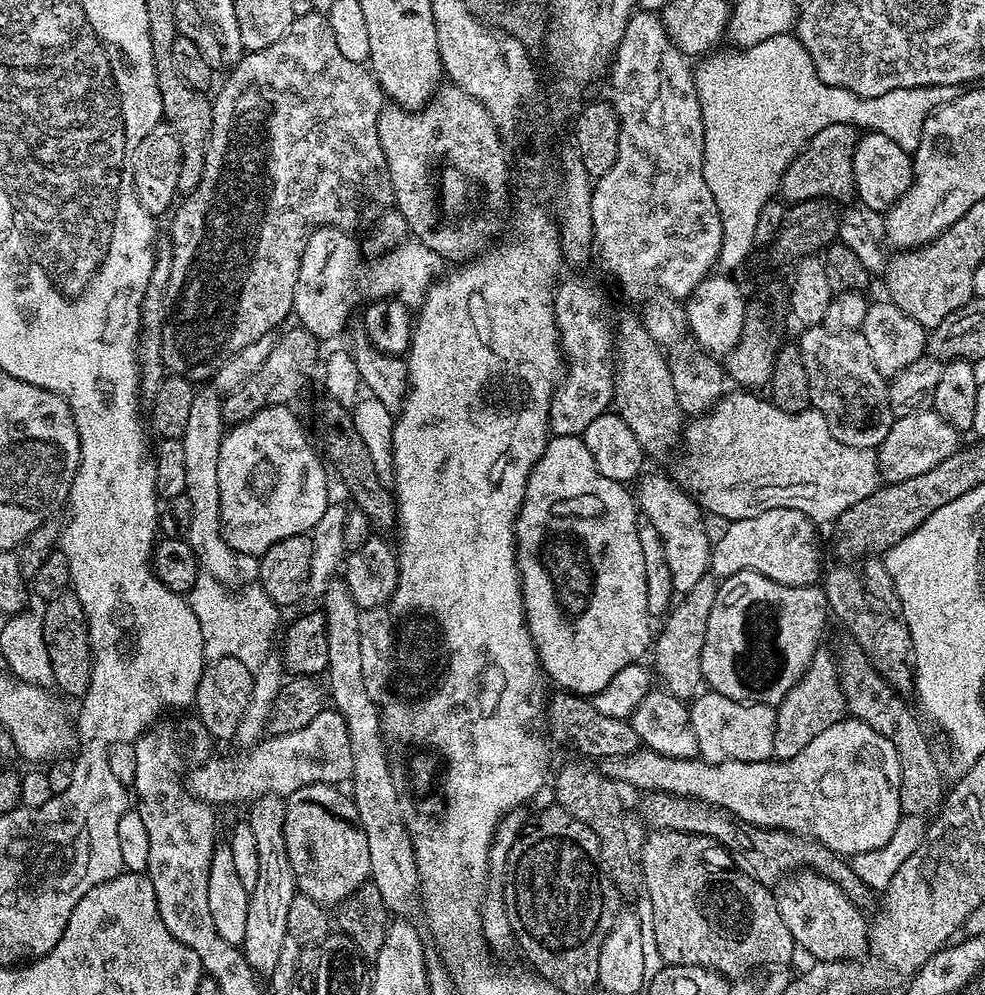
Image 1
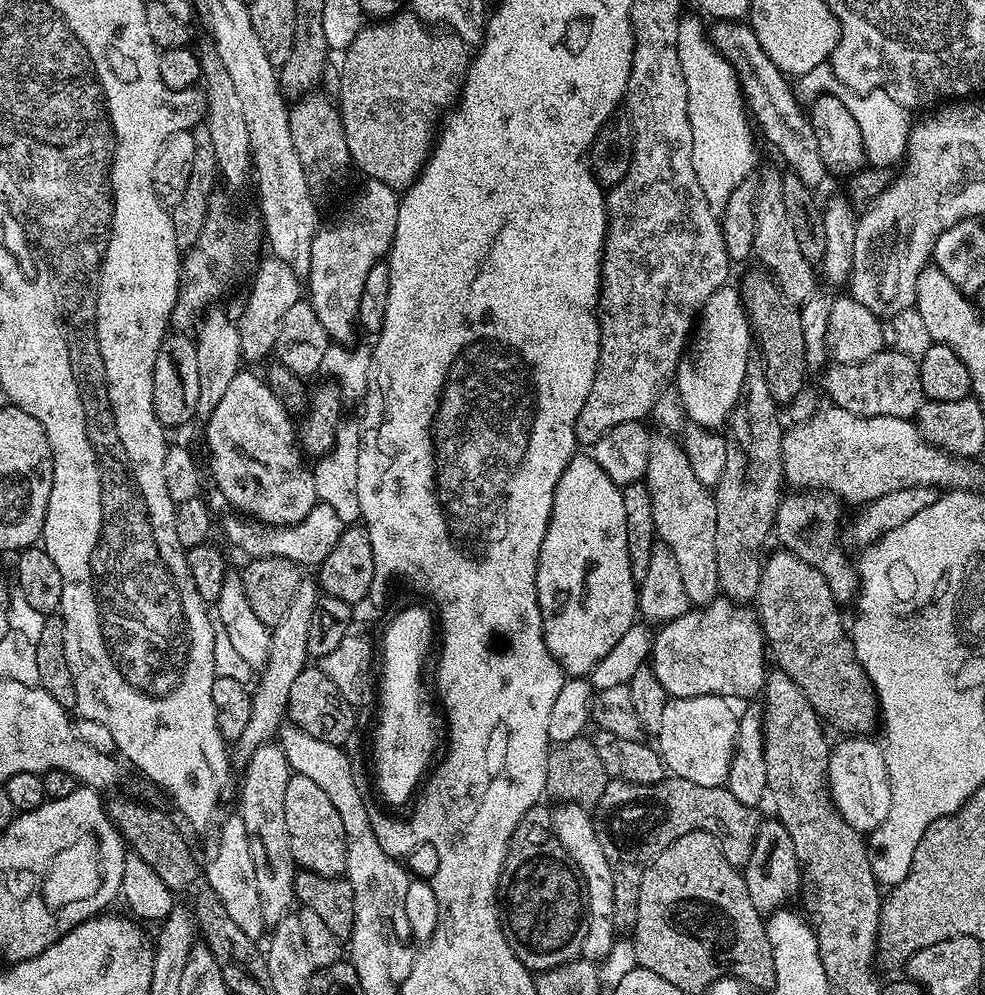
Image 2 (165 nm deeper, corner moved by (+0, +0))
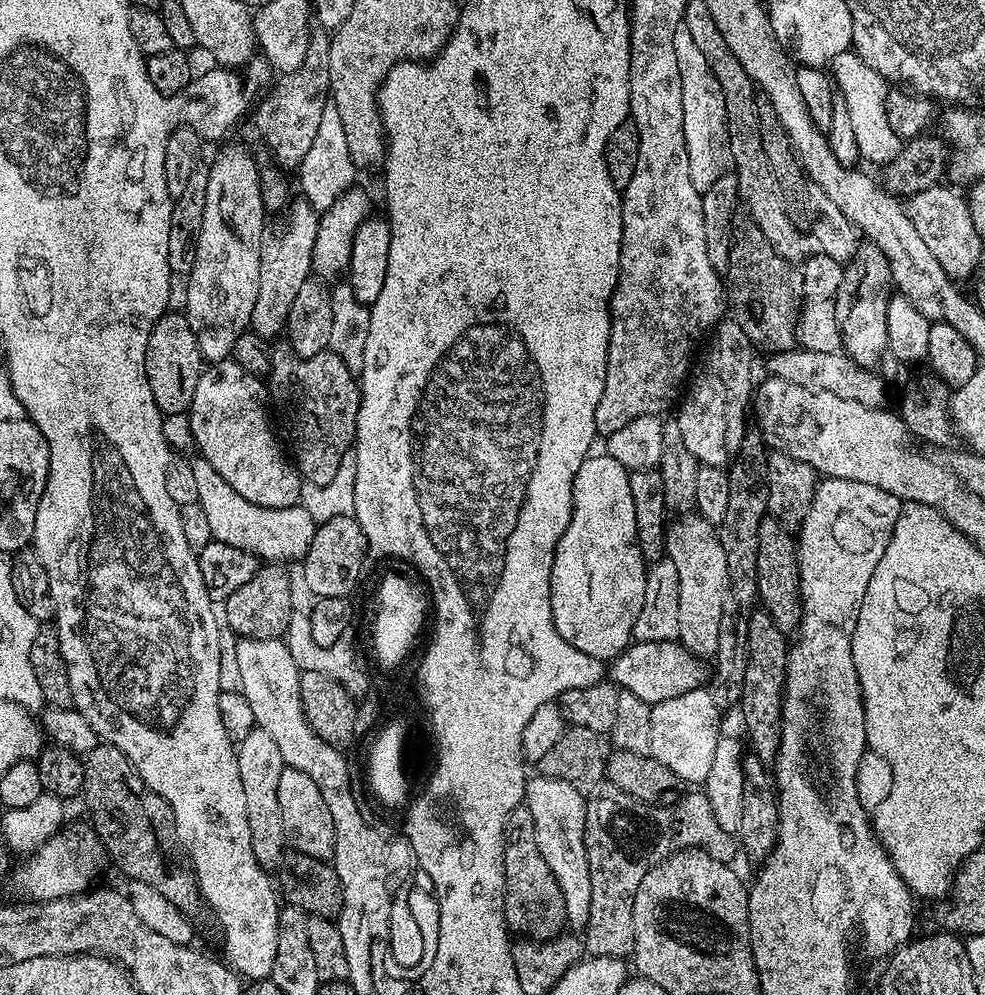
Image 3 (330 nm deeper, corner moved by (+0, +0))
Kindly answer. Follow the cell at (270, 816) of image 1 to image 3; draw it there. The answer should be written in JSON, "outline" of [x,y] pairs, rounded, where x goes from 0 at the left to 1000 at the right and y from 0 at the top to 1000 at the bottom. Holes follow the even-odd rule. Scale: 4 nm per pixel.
{"outline":[[[257,732],[254,738],[240,748],[240,765],[242,766],[242,782],[246,782],[246,795],[250,802],[250,826],[254,826],[254,851],[258,854],[258,862],[262,870],[270,874],[279,874],[284,870],[284,864],[290,855],[290,845],[286,834],[286,817],[282,810],[282,781],[290,771],[286,762],[286,754],[278,747],[278,741],[270,738],[270,734]]]}

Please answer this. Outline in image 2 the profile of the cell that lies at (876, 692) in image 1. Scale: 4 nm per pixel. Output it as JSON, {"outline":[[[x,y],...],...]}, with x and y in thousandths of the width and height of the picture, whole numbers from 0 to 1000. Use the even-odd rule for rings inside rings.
{"outline":[[[789,553],[784,560],[777,562],[775,564],[772,573],[772,588],[768,594],[768,602],[765,604],[766,610],[770,612],[770,618],[772,620],[773,630],[776,633],[776,638],[778,640],[779,650],[788,658],[788,663],[791,670],[799,676],[800,680],[805,683],[808,688],[814,693],[814,697],[818,697],[818,702],[822,706],[822,710],[827,714],[828,719],[832,721],[834,725],[838,729],[850,732],[851,735],[857,736],[853,738],[881,738],[885,731],[890,731],[891,721],[893,718],[893,709],[889,703],[889,691],[883,685],[883,681],[879,677],[879,673],[871,665],[869,660],[869,654],[865,648],[865,641],[862,632],[859,630],[859,623],[853,620],[854,608],[845,600],[845,594],[843,589],[839,589],[839,581],[835,581],[835,577],[826,570],[819,568],[818,565],[810,561],[806,556],[799,553]]]}

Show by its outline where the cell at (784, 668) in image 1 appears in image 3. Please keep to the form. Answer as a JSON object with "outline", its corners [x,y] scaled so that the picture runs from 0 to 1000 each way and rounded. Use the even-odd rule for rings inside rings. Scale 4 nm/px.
{"outline":[[[647,643],[638,648],[632,655],[625,658],[619,667],[619,683],[626,692],[639,695],[652,702],[652,706],[664,709],[676,706],[676,702],[688,702],[701,693],[712,690],[717,675],[707,667],[697,651],[686,643],[672,645],[652,645]]]}

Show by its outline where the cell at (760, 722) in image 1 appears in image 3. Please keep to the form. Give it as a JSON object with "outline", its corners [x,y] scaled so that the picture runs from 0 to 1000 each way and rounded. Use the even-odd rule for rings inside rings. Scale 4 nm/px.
{"outline":[[[712,689],[688,702],[676,702],[676,706],[662,709],[660,718],[660,758],[672,770],[684,774],[687,785],[699,784],[703,790],[714,789],[725,762],[725,750],[729,750],[732,715],[725,710],[725,702],[718,690]]]}

